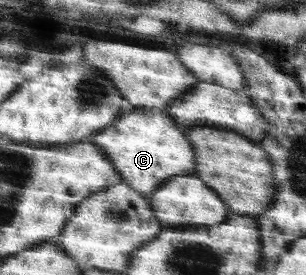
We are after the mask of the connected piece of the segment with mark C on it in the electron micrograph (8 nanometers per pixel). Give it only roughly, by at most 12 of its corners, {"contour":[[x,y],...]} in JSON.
{"contour":[[129,108],[89,140],[147,196],[197,175],[165,109]]}

